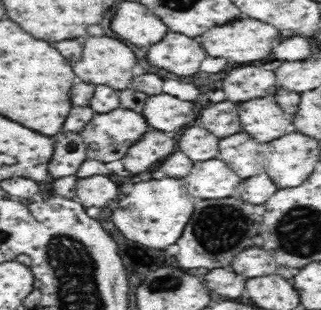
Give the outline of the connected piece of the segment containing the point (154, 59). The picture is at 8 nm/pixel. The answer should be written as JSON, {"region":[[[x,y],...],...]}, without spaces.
{"region":[[[169,30],[165,38],[149,46],[145,57],[151,66],[177,76],[193,76],[199,72],[199,64],[207,56],[195,40],[197,38]]]}

